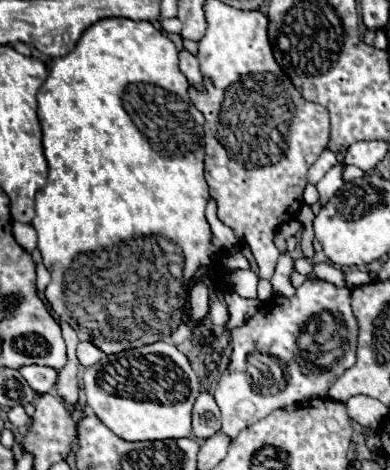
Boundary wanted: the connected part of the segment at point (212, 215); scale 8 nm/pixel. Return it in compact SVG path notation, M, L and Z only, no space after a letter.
M209 200L209 204L207 204L207 222L209 222L211 232L213 232L213 244L221 252L229 252L239 242L235 232L217 218L217 204L215 204L215 200Z

